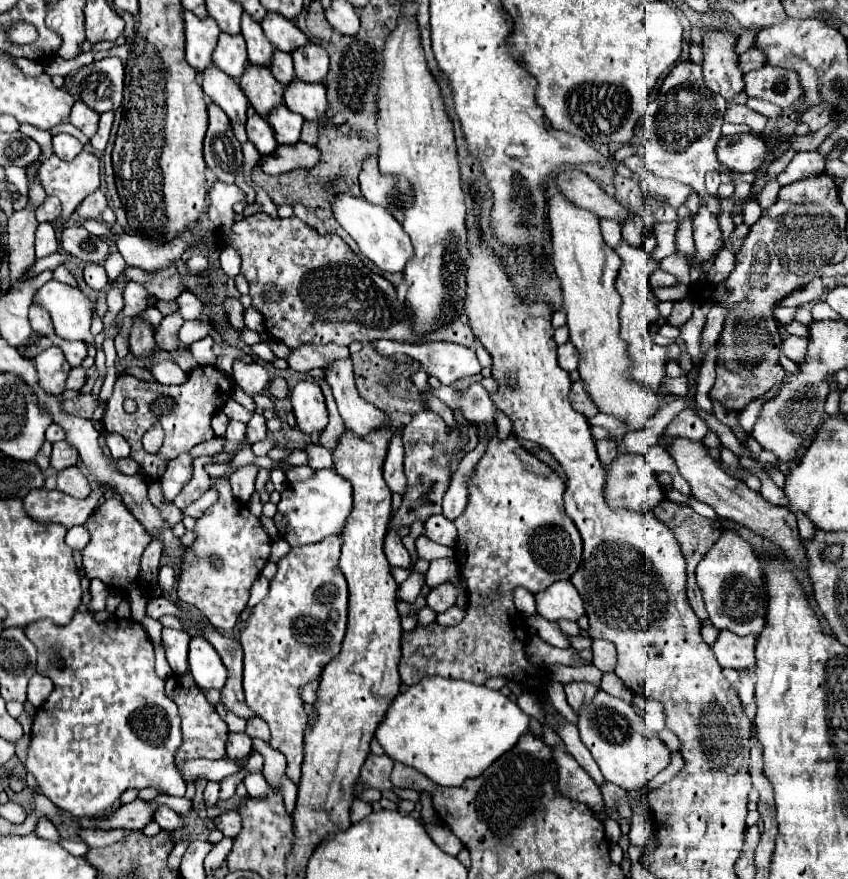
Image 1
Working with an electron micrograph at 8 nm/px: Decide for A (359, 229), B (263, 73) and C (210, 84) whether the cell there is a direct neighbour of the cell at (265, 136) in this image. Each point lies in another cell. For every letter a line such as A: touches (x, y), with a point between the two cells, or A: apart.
A: apart
B: touches (257, 111)
C: touches (245, 123)

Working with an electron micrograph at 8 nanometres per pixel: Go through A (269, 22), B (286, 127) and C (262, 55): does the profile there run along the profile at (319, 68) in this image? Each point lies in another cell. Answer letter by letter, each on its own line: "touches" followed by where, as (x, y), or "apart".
A: touches (300, 46)
B: apart
C: apart

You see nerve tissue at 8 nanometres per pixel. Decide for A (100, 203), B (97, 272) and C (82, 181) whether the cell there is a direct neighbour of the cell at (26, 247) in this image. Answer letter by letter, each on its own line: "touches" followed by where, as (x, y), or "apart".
A: apart
B: apart
C: touches (41, 185)

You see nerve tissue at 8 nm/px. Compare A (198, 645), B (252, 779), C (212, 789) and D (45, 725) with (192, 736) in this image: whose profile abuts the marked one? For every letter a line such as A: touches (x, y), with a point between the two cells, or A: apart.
A: touches (194, 681)
B: apart
C: apart
D: touches (178, 716)

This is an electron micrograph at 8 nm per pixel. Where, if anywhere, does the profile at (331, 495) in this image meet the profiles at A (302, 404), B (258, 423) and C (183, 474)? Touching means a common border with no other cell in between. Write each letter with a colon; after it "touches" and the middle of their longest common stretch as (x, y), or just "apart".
A: apart
B: apart
C: apart

